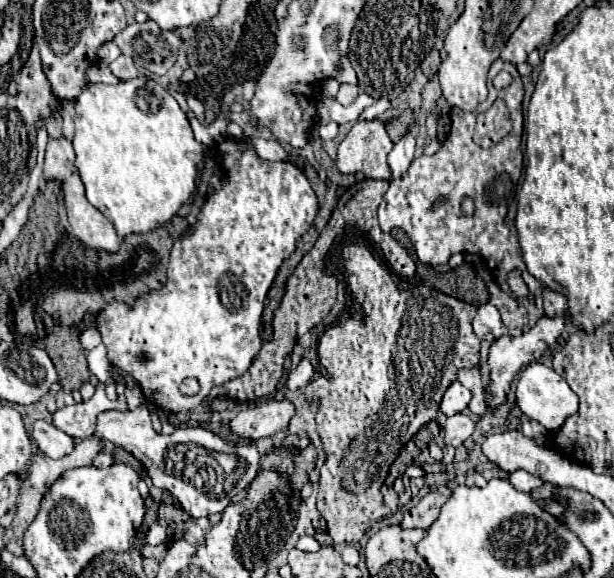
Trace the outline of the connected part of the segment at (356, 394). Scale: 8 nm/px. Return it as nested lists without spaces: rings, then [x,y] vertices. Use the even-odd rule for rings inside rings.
[[[346,245],[342,249],[342,257],[344,257],[344,267],[346,267],[346,273],[348,273],[348,287],[354,295],[354,299],[360,303],[362,307],[362,317],[356,319],[356,317],[342,317],[338,319],[334,325],[330,325],[320,341],[318,341],[318,359],[320,359],[320,365],[326,367],[328,371],[327,377],[321,377],[318,380],[312,381],[308,387],[306,387],[306,397],[314,397],[314,399],[320,399],[320,409],[318,409],[318,415],[316,415],[316,423],[318,423],[318,433],[322,437],[322,443],[328,451],[328,459],[322,467],[322,473],[320,473],[320,483],[318,483],[318,511],[320,515],[326,519],[326,525],[328,525],[328,535],[334,539],[334,543],[358,543],[380,519],[384,519],[386,515],[390,515],[390,507],[384,503],[382,499],[382,493],[380,493],[380,487],[388,475],[388,469],[390,465],[394,463],[394,459],[398,457],[400,449],[416,435],[416,431],[430,423],[436,413],[438,413],[438,407],[440,407],[440,401],[446,393],[446,389],[456,381],[456,373],[458,369],[462,367],[474,367],[478,365],[478,359],[480,359],[480,339],[476,337],[474,329],[472,329],[472,319],[476,315],[476,307],[470,305],[470,303],[464,303],[456,297],[450,297],[446,293],[440,293],[438,289],[432,289],[432,287],[426,287],[426,285],[418,285],[414,287],[410,293],[406,291],[398,291],[398,287],[394,285],[390,273],[386,267],[382,267],[374,255],[370,253],[368,247],[364,245]]]

